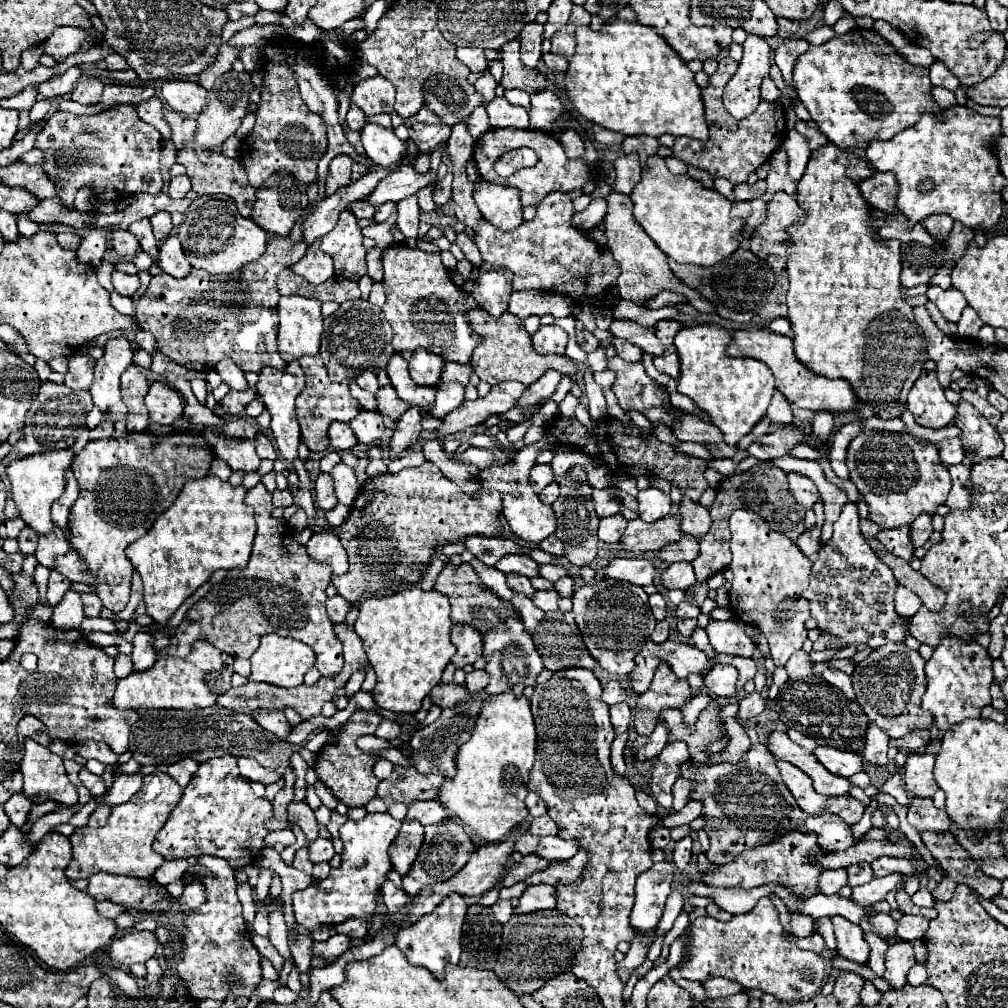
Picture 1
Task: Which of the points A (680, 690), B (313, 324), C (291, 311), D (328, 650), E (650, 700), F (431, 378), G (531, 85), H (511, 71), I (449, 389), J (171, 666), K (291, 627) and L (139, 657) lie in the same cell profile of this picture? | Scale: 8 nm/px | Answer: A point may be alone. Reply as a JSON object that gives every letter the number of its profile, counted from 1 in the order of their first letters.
{"A":1,"B":2,"C":2,"D":3,"E":1,"F":4,"G":5,"H":5,"I":6,"J":7,"K":3,"L":8}

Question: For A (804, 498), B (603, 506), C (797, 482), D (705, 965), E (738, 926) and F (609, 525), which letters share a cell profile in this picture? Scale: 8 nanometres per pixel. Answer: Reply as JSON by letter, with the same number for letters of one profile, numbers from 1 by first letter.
{"A":1,"B":2,"C":1,"D":3,"E":3,"F":4}

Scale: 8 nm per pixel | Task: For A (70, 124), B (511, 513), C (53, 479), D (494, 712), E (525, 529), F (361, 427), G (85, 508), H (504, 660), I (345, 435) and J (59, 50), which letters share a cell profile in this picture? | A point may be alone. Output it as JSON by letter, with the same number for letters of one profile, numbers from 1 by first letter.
{"A":1,"B":2,"C":3,"D":4,"E":2,"F":5,"G":6,"H":7,"I":8,"J":9}

